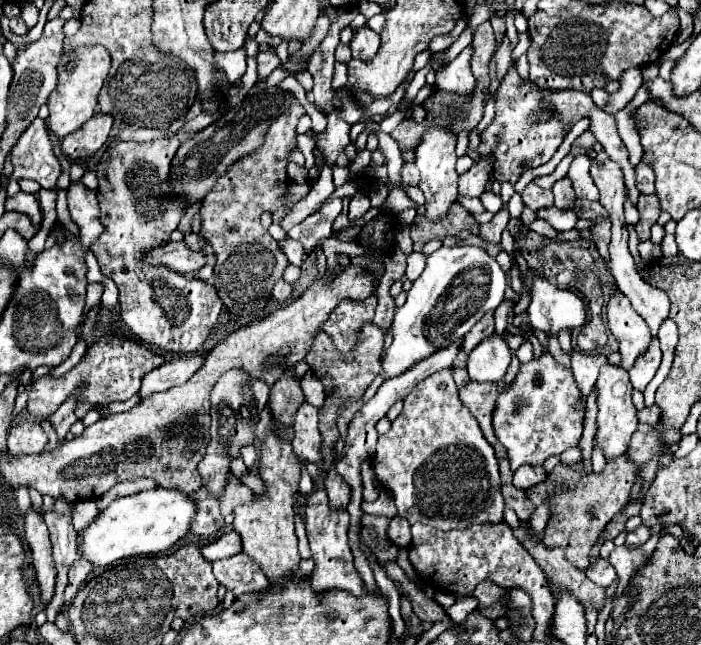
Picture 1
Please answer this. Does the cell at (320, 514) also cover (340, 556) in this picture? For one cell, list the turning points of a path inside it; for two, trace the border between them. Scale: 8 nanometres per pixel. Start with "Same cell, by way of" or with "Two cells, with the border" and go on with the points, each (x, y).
Same cell, by way of (315, 537)

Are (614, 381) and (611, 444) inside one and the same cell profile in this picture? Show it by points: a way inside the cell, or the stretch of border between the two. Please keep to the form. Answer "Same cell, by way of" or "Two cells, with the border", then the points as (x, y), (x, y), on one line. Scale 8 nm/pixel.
Same cell, by way of (607, 389)

